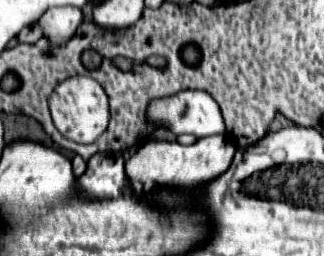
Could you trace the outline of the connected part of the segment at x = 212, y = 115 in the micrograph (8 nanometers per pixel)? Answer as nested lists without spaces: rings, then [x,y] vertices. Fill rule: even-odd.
[[[183,90],[173,96],[151,100],[147,106],[147,120],[151,126],[165,128],[173,134],[193,134],[195,138],[225,134],[225,122],[219,110],[219,104],[205,90]]]

